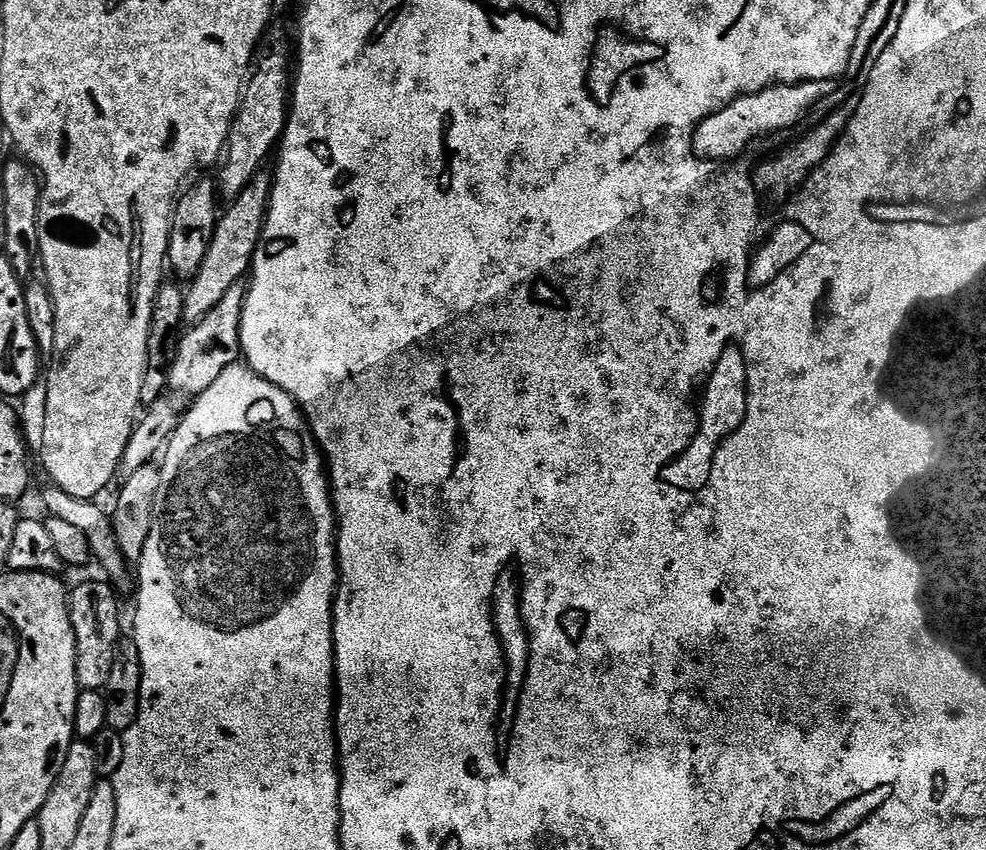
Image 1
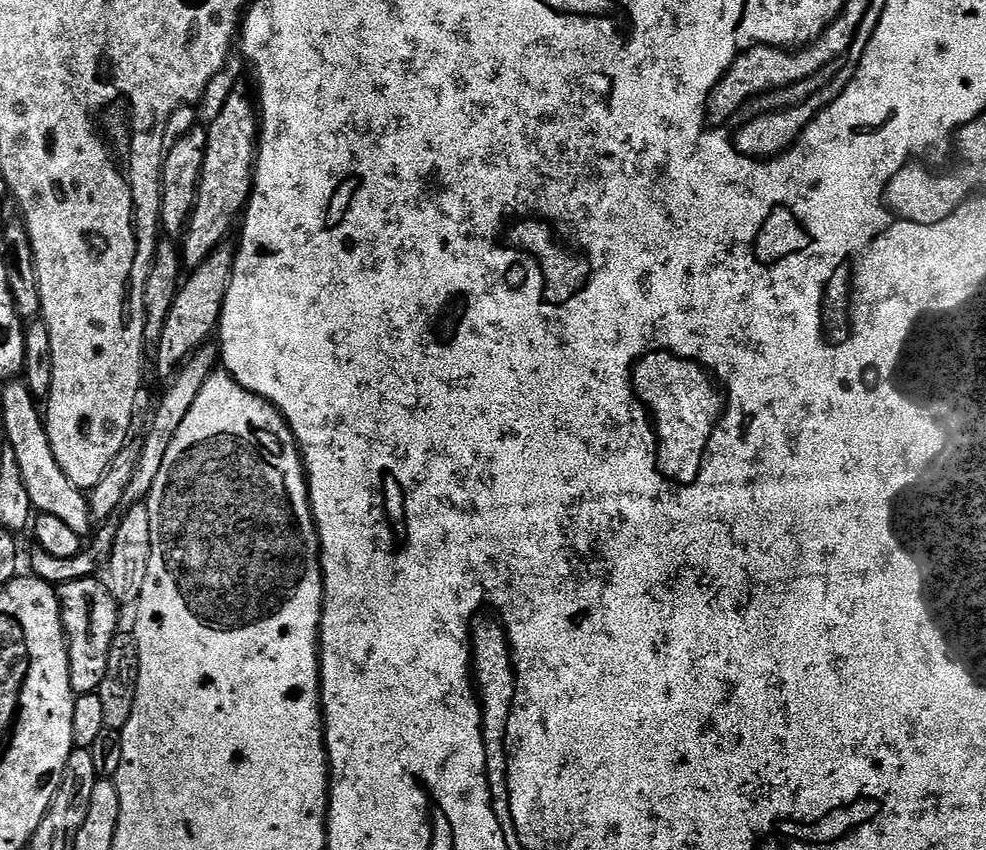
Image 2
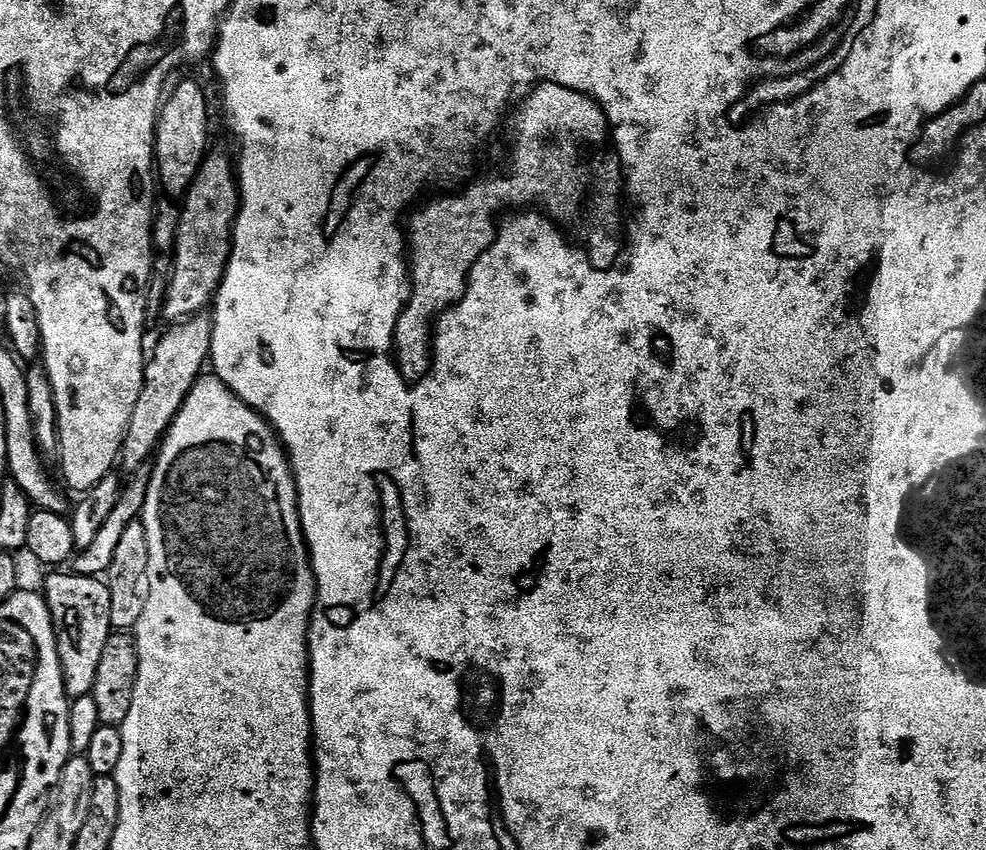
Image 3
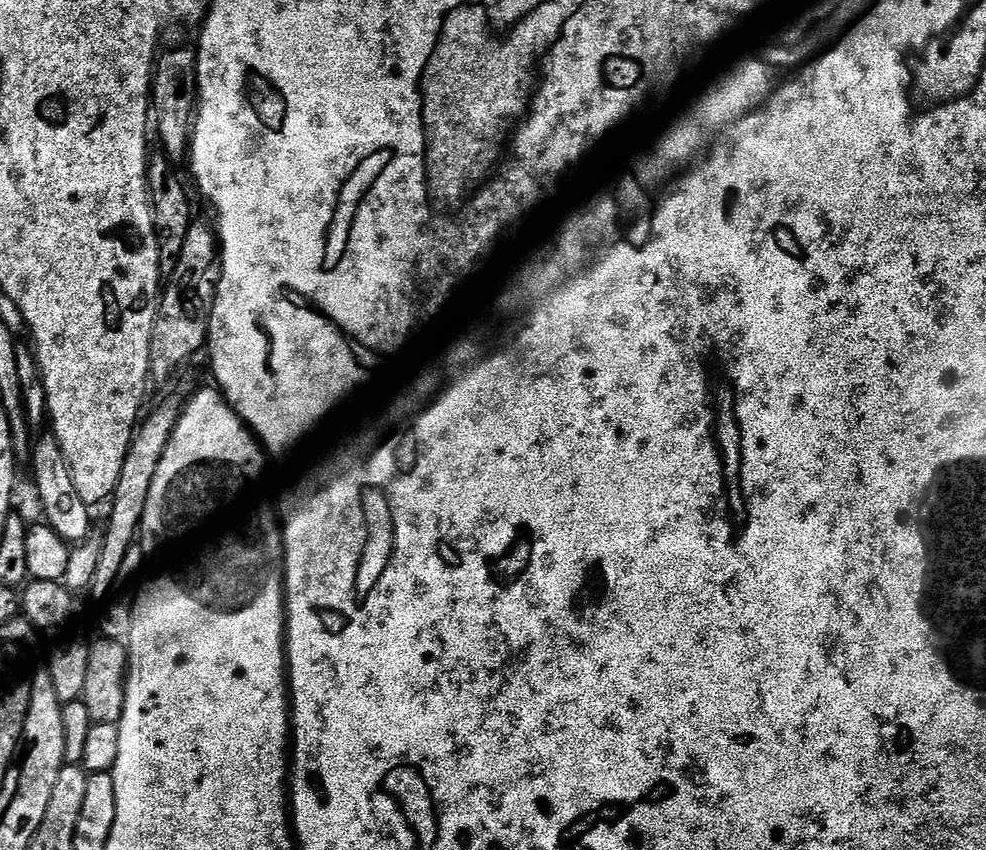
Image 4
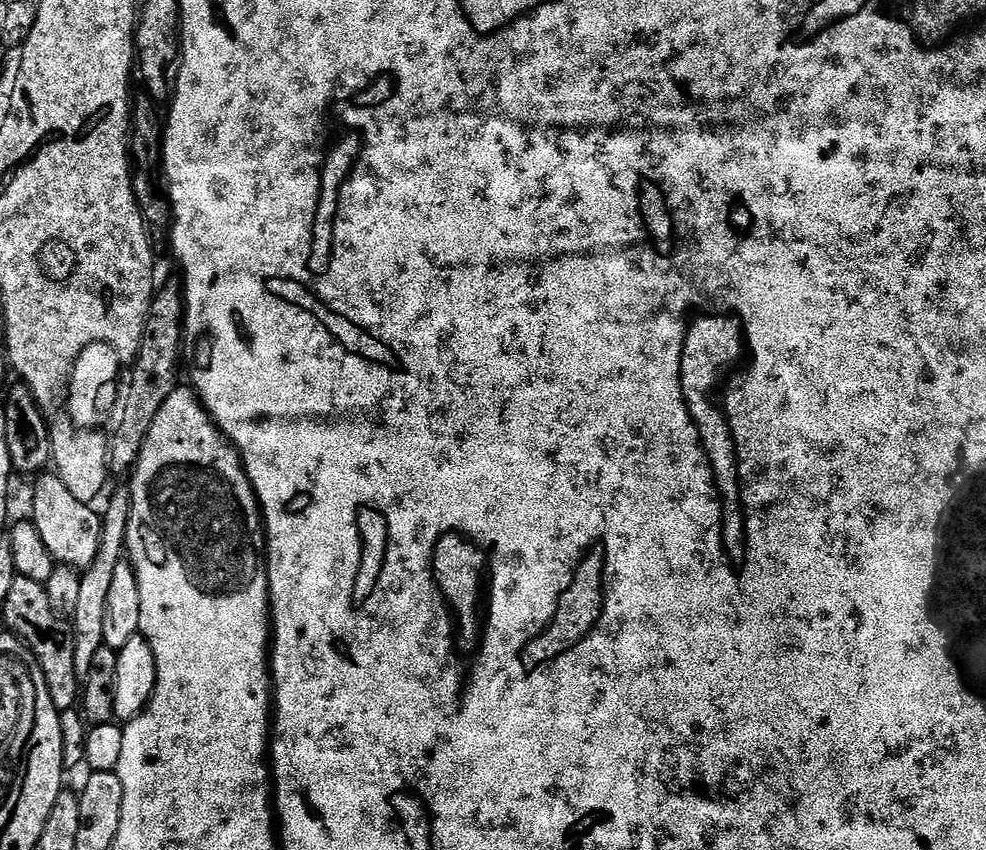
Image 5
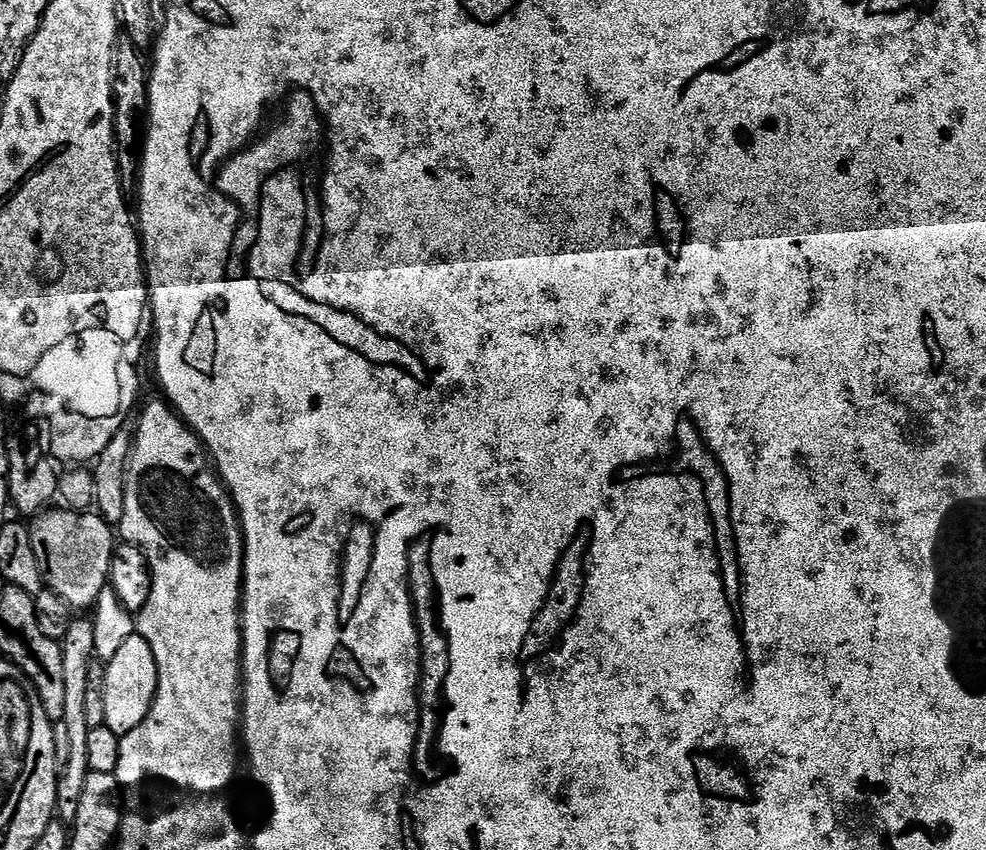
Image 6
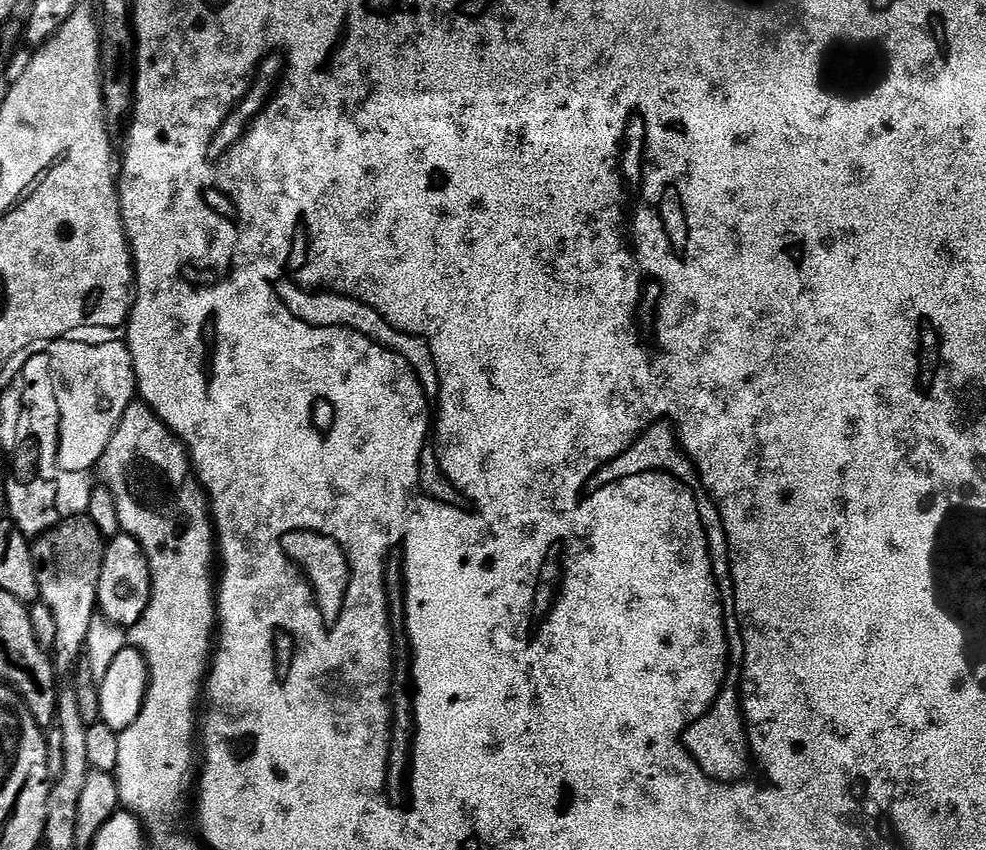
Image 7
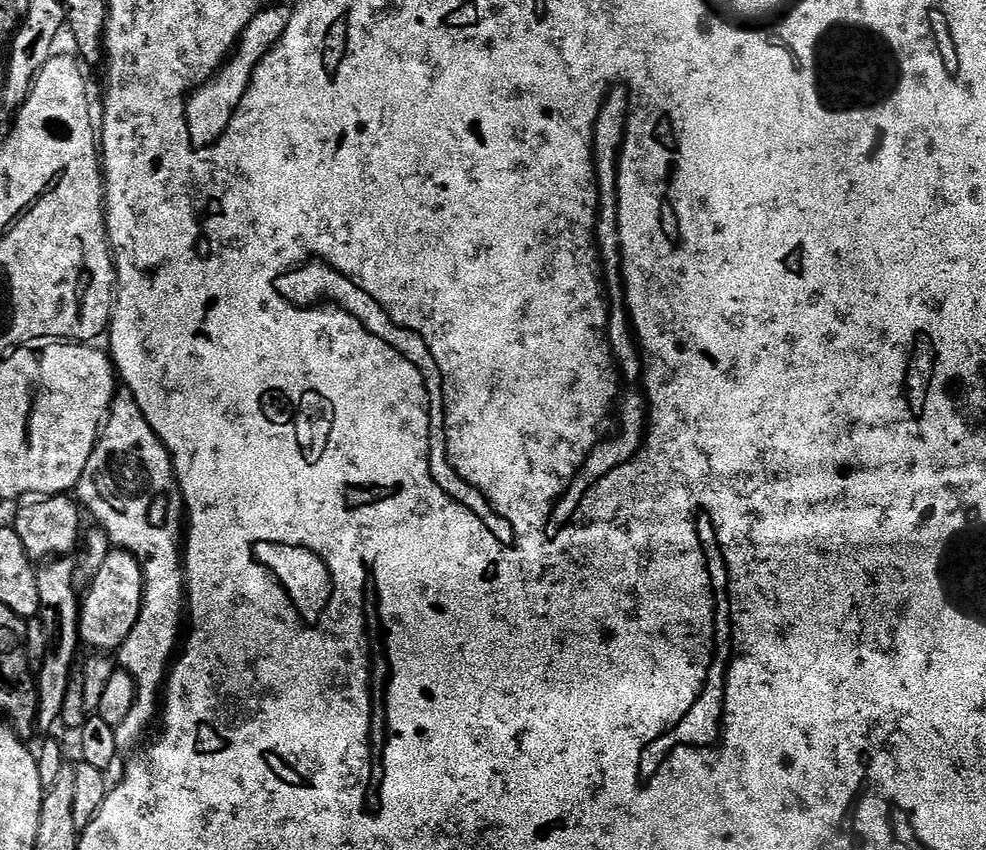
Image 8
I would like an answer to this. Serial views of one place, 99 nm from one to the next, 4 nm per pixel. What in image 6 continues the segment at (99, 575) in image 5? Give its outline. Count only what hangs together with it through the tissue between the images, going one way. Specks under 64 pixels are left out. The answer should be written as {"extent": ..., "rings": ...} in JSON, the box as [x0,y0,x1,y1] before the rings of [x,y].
{"extent":[56,618,96,822],"rings":[[[88,618],[86,620],[72,619],[70,630],[66,630],[66,638],[60,641],[60,649],[62,650],[62,671],[66,681],[66,710],[62,722],[66,726],[66,734],[70,738],[70,758],[66,761],[66,766],[59,773],[56,781],[56,812],[61,821],[70,822],[78,814],[82,786],[86,786],[86,778],[89,774],[88,759],[86,758],[86,745],[90,738],[86,726],[86,682],[96,654],[92,620]]]}

